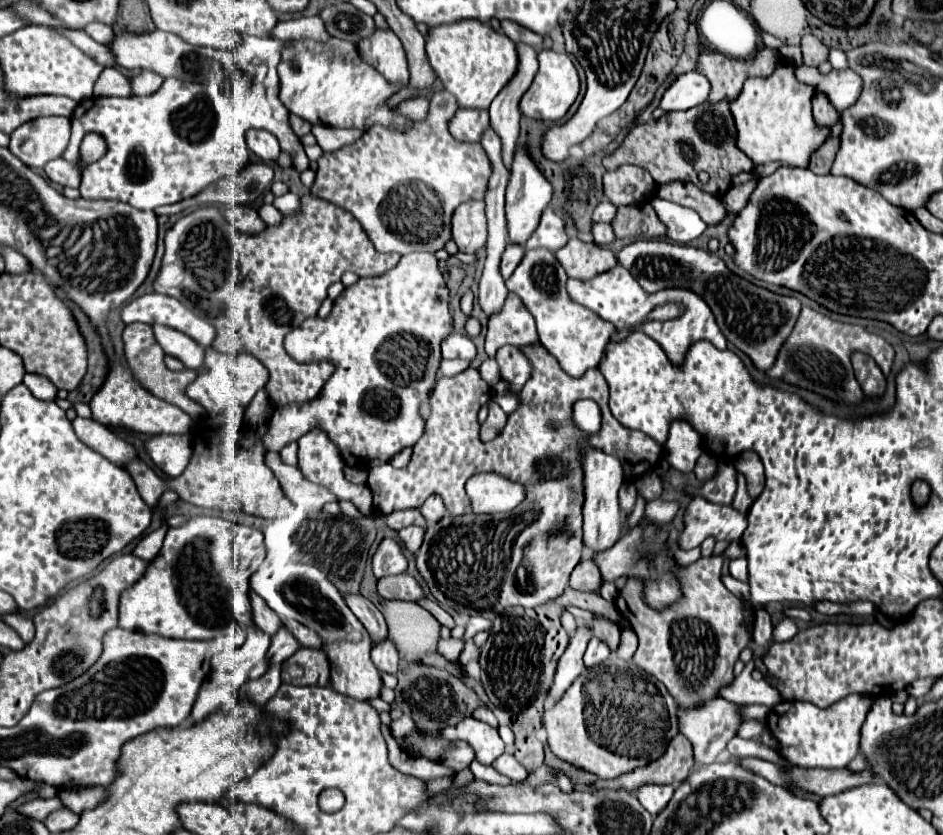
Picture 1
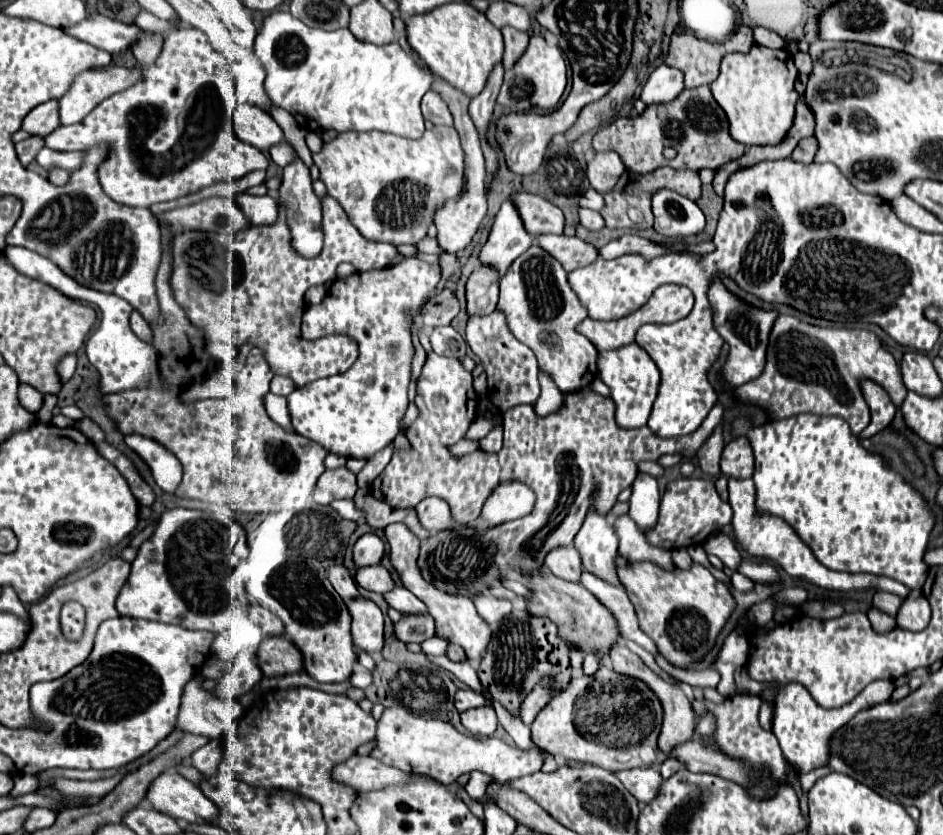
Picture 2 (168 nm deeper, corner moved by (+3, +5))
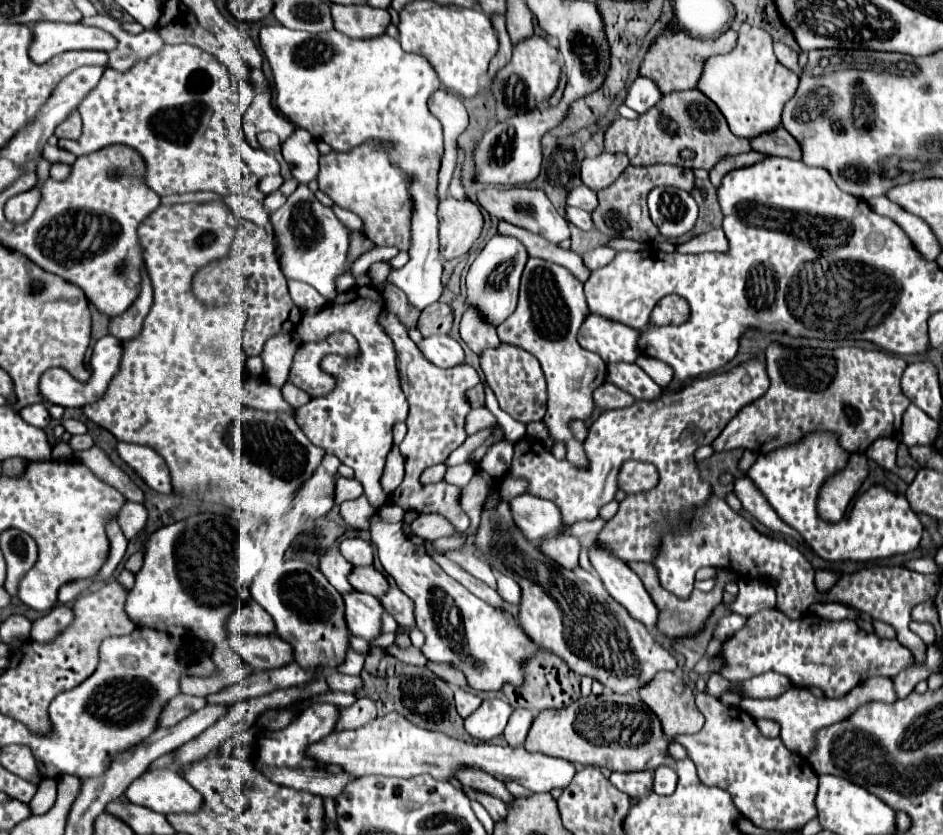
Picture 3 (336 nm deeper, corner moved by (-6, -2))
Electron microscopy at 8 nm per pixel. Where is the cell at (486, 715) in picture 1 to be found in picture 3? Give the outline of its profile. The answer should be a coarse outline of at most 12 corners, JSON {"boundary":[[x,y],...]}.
{"boundary":[[454,691],[456,711],[468,717],[482,703],[478,695]]}

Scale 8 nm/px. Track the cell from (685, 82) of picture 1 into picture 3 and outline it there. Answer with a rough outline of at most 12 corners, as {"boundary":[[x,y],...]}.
{"boundary":[[634,79],[624,105],[648,111],[662,93],[650,79]]}

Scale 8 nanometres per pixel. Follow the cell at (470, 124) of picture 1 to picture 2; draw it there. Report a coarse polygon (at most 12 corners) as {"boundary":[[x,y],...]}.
{"boundary":[[437,92],[421,100],[423,118],[453,126],[453,114]]}

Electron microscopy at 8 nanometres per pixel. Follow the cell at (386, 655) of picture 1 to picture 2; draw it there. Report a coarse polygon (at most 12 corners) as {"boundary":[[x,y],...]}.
{"boundary":[[369,600],[347,604],[357,650],[383,650],[383,612]]}

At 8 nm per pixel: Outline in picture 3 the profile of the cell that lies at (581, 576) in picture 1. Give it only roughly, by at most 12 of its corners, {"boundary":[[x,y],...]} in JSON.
{"boundary":[[552,535],[540,541],[540,551],[566,569],[578,565],[580,539]]}

